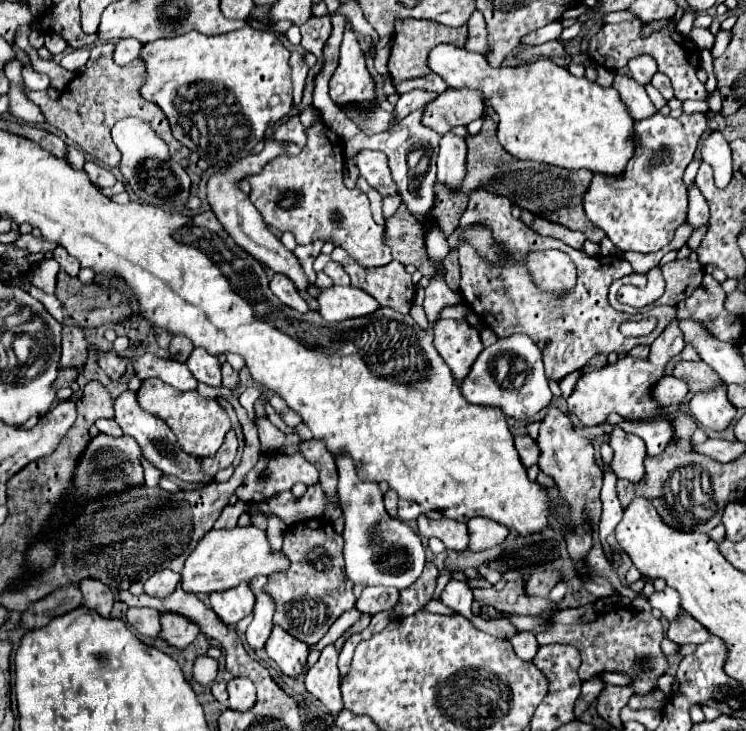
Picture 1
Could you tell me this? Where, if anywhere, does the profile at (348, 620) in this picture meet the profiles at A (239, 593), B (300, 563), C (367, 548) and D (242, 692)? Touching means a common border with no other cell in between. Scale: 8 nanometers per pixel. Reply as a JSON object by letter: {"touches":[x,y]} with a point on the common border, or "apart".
{"A":"apart","B":{"touches":[330,626]},"C":"apart","D":"apart"}

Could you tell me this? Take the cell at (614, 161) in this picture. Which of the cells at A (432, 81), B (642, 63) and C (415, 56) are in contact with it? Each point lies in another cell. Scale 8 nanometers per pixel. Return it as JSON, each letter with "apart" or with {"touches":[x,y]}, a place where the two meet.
{"A":{"touches":[440,78]},"B":"apart","C":{"touches":[440,44]}}

